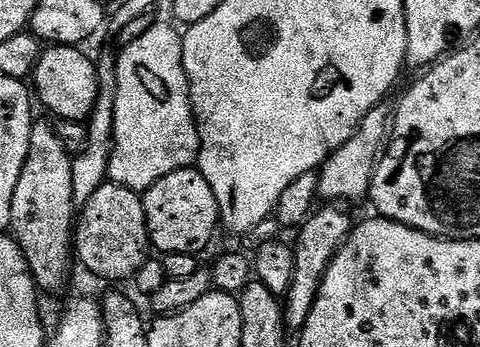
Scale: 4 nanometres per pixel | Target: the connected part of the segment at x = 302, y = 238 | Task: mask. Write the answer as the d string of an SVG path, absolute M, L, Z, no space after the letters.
M325 204L314 209L305 222L296 231L297 242L292 243L293 248L293 275L291 288L284 295L285 324L290 331L300 331L304 326L307 316L311 316L311 308L319 296L319 288L323 284L323 276L341 251L341 245L349 239L355 225L354 219L349 219L348 209L337 204Z

